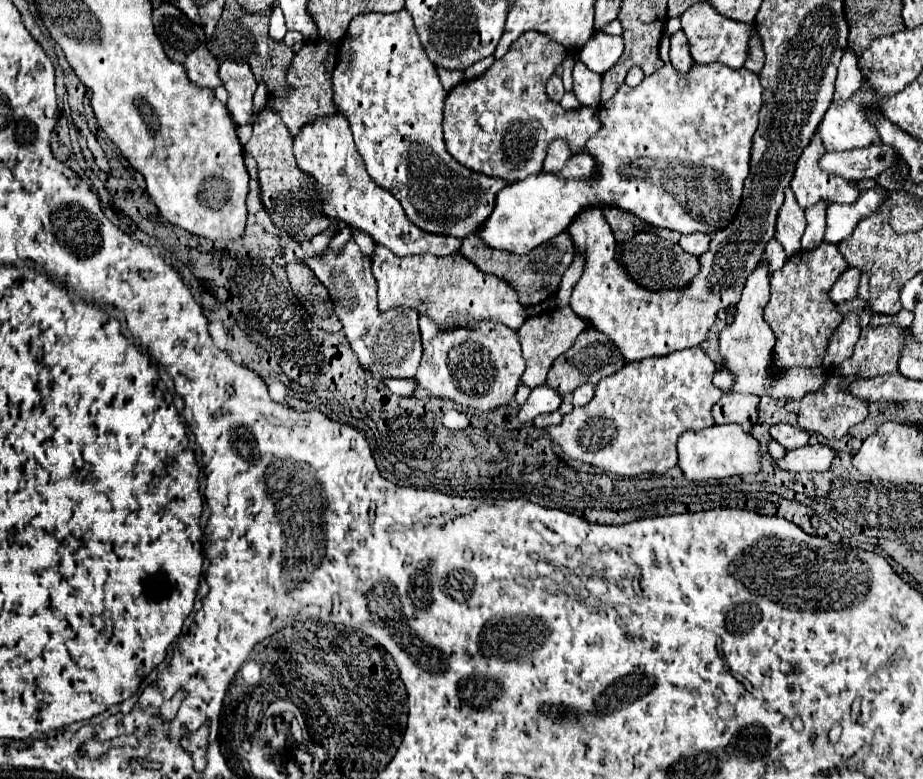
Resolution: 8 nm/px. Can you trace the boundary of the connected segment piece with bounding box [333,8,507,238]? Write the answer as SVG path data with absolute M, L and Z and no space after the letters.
M403 8L399 12L391 12L391 14L359 14L351 20L349 24L349 30L345 34L345 38L339 42L339 50L337 50L337 64L335 64L335 72L333 72L333 102L335 106L349 118L349 124L351 124L351 130L353 130L353 138L355 138L355 146L365 162L365 168L369 172L369 176L383 188L387 188L403 206L407 218L419 226L421 230L425 232L433 232L433 234L451 234L451 236L457 236L457 238L467 238L469 234L473 234L483 222L485 218L493 212L493 206L495 206L495 196L497 192L507 184L507 182L501 182L499 178L489 178L485 174L477 174L465 166L461 166L451 154L447 154L445 150L445 142L443 142L443 130L441 130L441 120L443 120L443 102L447 98L447 92L443 90L441 82L439 82L439 76L437 76L437 70L435 66L429 62L425 50L421 48L421 42L415 34L415 28L413 28L413 20L409 18L409 12Z

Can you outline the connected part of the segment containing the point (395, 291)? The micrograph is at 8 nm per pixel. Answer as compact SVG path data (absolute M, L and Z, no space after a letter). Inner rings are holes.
M377 246L373 256L373 274L379 284L379 310L391 310L391 308L409 308L419 314L425 314L431 318L437 326L445 326L449 322L471 322L471 320L493 320L501 322L513 330L517 330L527 320L527 308L519 302L517 290L503 278L495 278L495 274L481 272L473 262L465 260L461 252L449 254L449 256L433 256L433 254L415 254L415 256L395 256L391 250L385 250L383 246Z

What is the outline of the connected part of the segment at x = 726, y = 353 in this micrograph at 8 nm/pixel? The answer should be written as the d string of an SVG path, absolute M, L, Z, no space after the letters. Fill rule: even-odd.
M763 258L759 262L757 270L753 270L753 274L749 274L749 278L743 286L743 294L737 304L737 314L735 314L733 324L727 326L719 334L719 354L723 360L721 370L729 370L729 374L733 374L733 386L725 392L727 394L749 392L749 394L757 394L757 396L761 396L761 394L771 396L777 400L785 400L785 398L801 400L805 394L821 388L821 384L825 382L825 370L823 368L819 368L819 370L797 368L797 370L787 370L779 378L773 376L769 362L771 362L771 348L775 346L775 334L769 328L769 324L763 320L763 308L767 302L769 302L769 270L765 270L765 258Z

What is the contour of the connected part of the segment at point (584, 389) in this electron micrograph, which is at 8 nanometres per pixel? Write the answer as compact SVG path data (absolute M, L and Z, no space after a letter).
M589 384L579 386L579 388L571 394L571 402L573 402L573 406L585 406L591 398L593 398L593 386L589 386Z

